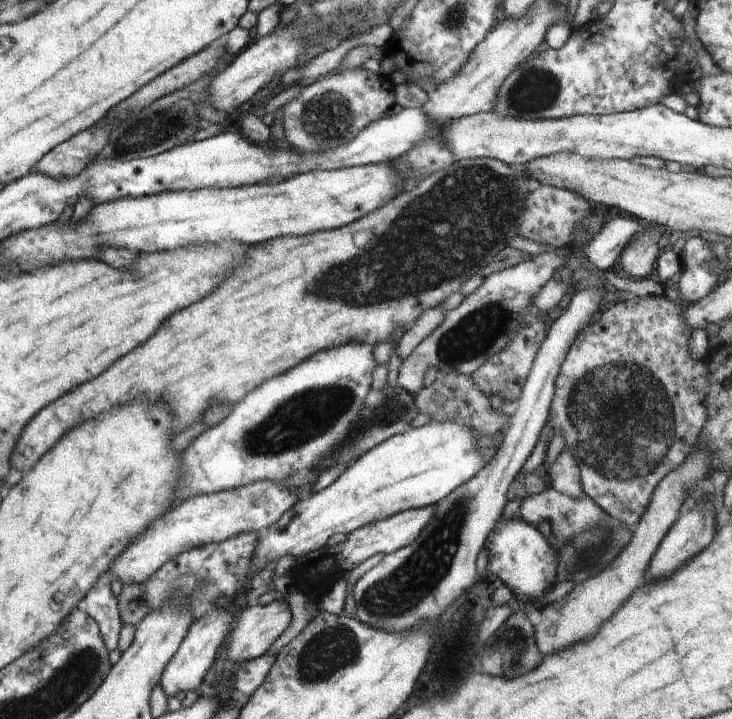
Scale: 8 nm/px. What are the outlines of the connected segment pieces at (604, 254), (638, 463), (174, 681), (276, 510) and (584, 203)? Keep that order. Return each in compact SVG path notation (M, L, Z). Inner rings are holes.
M614 218L603 223L598 234L582 248L580 252L595 268L601 270L615 270L619 256L631 240L642 234L643 228L636 218Z
M665 295L630 296L617 301L612 308L602 313L600 319L590 326L586 326L580 336L576 336L566 360L560 367L560 374L556 378L554 398L552 399L552 418L549 418L548 426L551 434L562 434L565 446L572 452L572 456L578 464L583 494L587 495L599 508L602 508L611 518L618 519L621 523L634 526L650 504L650 499L656 485L666 474L676 470L686 456L690 454L697 444L697 438L707 421L707 404L705 389L708 388L708 370L704 359L697 360L688 350L688 340L691 338L690 326L686 324L682 312L684 304L671 301Z
M238 604L232 606L232 612L222 610L222 608L212 608L212 610L208 610L200 620L196 620L196 622L191 624L184 640L182 640L178 650L176 650L176 654L172 656L160 678L159 685L167 697L175 696L180 691L198 691L202 680L204 680L204 676L206 676L212 668L212 664L214 664L214 660L216 660L220 644L224 642L224 638L226 638L228 632L230 632L234 612L236 612L238 608L240 608Z
M269 480L262 482L254 482L246 486L230 489L227 491L220 491L212 494L199 494L194 498L184 500L182 504L173 505L168 512L164 512L158 520L154 520L136 540L132 540L128 544L128 548L110 564L109 571L111 572L114 580L119 580L121 584L143 584L149 580L150 576L168 560L172 560L176 554L182 554L186 550L190 550L192 546L202 546L202 544L210 544L210 542L222 542L228 540L236 534L242 532L258 532L262 528L272 526L274 522L286 512L290 507L293 507L298 500L298 494L290 488L285 486L278 486Z
M537 184L526 196L524 210L520 214L520 222L516 228L515 236L522 236L534 242L543 244L547 251L556 248L568 247L572 240L570 234L576 224L582 224L586 216L592 212L591 203L580 194L547 184Z

